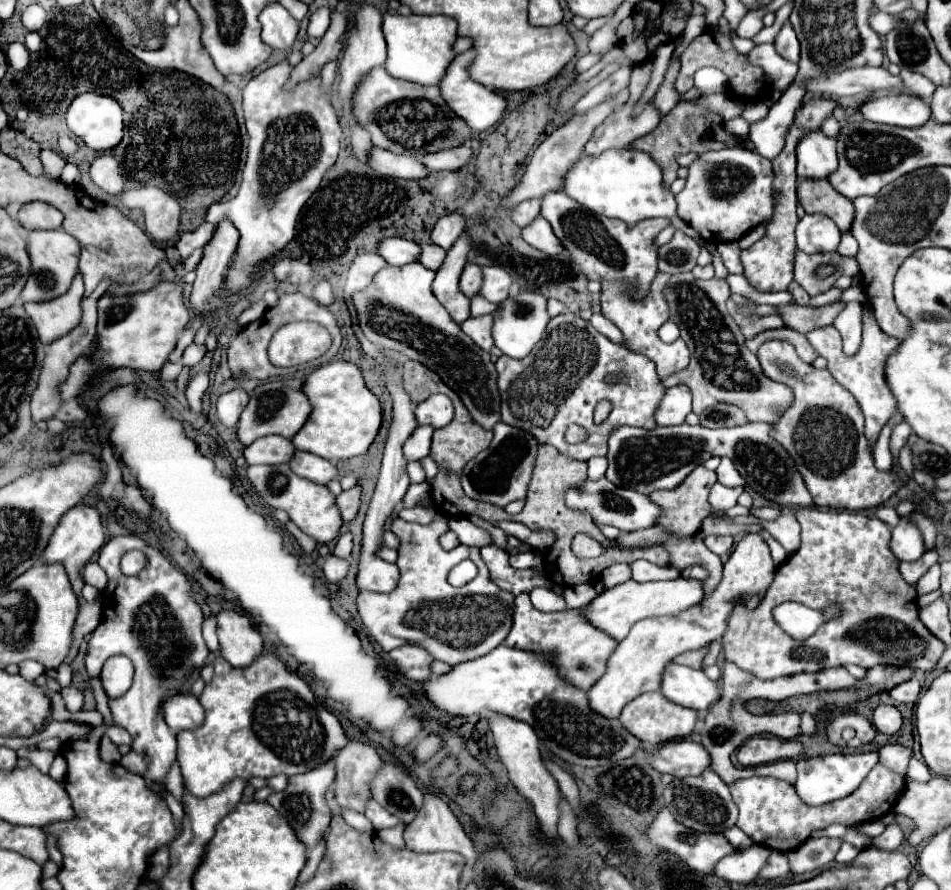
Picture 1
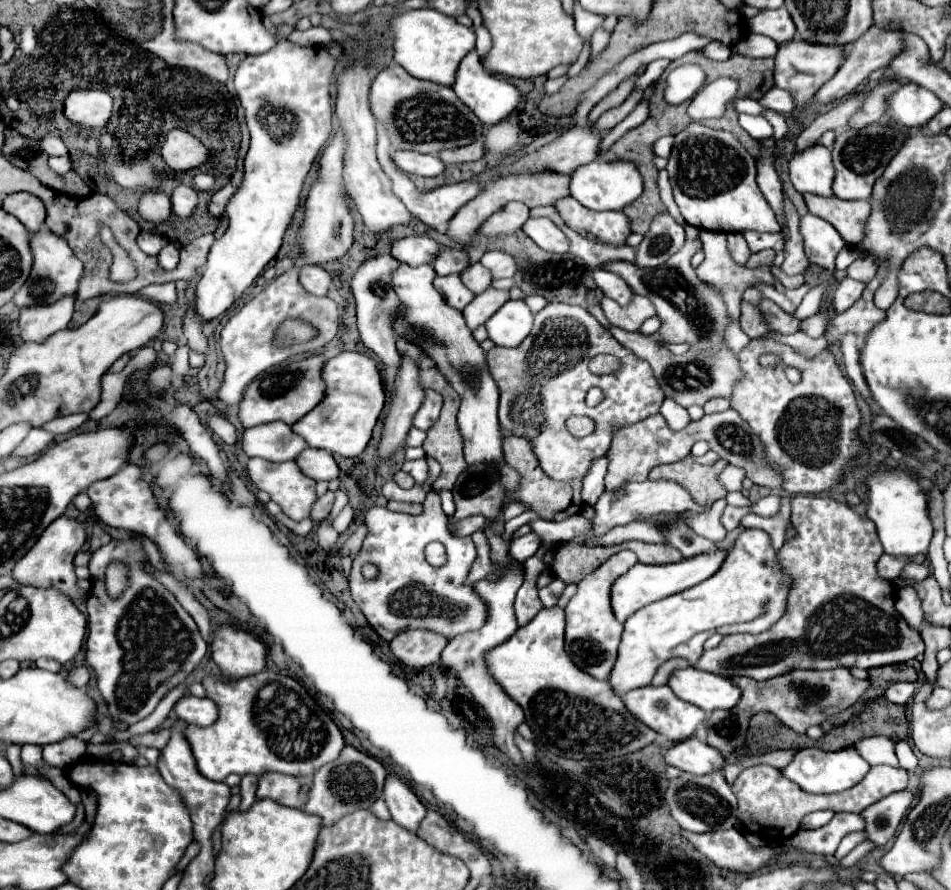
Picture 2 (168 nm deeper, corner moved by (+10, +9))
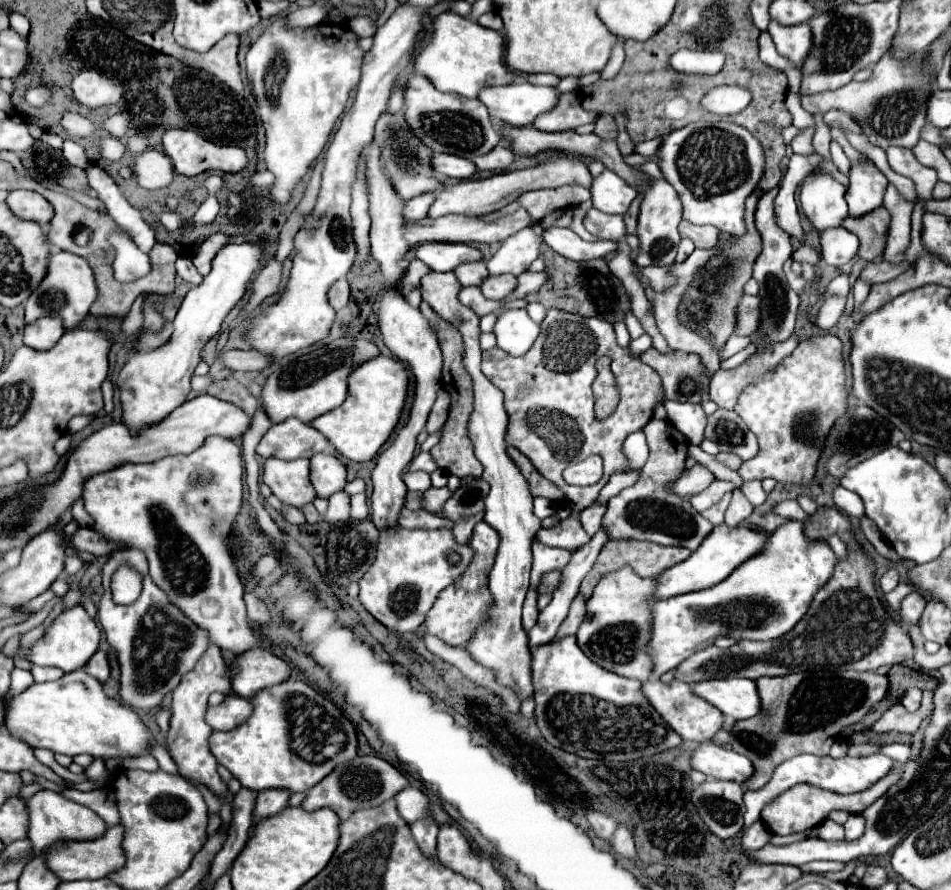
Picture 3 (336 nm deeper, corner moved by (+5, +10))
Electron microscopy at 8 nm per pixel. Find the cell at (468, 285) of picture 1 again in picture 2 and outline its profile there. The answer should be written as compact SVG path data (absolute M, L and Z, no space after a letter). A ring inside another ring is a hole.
M475 262L475 264L469 264L469 266L465 268L465 272L461 272L461 282L463 282L473 294L481 294L481 292L485 292L485 290L489 288L489 284L491 284L491 272L489 272L485 266L481 266L479 262Z

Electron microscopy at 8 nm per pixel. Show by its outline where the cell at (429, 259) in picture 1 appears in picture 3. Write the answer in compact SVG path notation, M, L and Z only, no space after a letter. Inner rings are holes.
M476 261L476 263L464 263L460 265L458 269L454 269L458 281L464 285L464 287L480 287L482 281L490 275L488 269L486 269L486 263L484 261Z

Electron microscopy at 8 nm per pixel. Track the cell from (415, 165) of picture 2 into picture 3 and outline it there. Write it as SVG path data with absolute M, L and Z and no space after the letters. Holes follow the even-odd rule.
M434 155L432 157L432 167L436 175L440 177L454 177L454 179L470 179L478 167L464 157L450 157L450 155Z

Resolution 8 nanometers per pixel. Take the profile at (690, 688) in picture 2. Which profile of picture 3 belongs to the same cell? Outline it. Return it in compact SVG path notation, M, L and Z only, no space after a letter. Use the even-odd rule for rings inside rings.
M710 679L692 685L694 693L718 707L727 718L732 718L732 726L725 726L732 731L734 723L750 719L760 713L760 695L756 681L752 679Z

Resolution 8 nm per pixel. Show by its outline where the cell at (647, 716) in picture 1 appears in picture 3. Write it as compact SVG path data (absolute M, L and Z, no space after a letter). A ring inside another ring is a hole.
M652 679L642 685L642 691L648 697L648 701L654 705L654 709L664 717L664 721L686 741L710 743L712 737L722 729L724 715L718 709L714 709L714 705L710 705L708 701L704 701L702 697L692 693L692 687L682 681L662 683L658 679Z

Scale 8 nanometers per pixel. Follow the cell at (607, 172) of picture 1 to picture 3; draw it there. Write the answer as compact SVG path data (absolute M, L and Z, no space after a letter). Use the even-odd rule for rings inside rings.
M604 169L602 175L594 177L590 191L594 207L614 215L624 215L638 195L622 177L618 177L614 171L608 169Z

